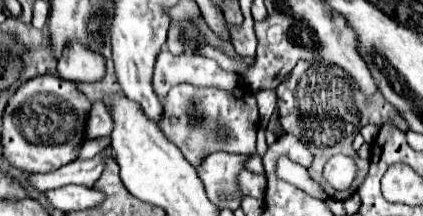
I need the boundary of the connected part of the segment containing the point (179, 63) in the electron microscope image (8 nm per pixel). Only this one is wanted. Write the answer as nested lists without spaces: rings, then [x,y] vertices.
[[[161,48],[155,60],[153,72],[153,90],[159,98],[165,98],[169,88],[175,84],[193,84],[193,86],[217,86],[221,90],[233,92],[239,84],[235,74],[225,74],[215,60],[195,54],[173,56],[167,48]]]

